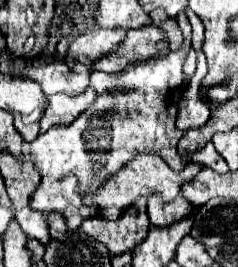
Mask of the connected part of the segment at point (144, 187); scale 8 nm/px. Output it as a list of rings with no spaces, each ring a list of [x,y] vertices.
[[[141,153],[137,155],[135,159],[131,159],[125,167],[121,167],[117,173],[113,173],[111,177],[107,177],[101,187],[97,191],[87,191],[83,193],[83,203],[89,205],[89,207],[95,207],[95,209],[103,209],[103,217],[107,219],[115,219],[119,217],[119,213],[131,205],[135,201],[135,197],[139,195],[149,195],[149,193],[155,193],[155,191],[161,191],[165,201],[171,201],[173,197],[179,195],[179,187],[185,183],[185,181],[191,181],[191,177],[195,177],[195,173],[199,173],[201,165],[197,163],[185,163],[181,171],[173,171],[165,161],[163,157],[159,157],[157,153]]]

